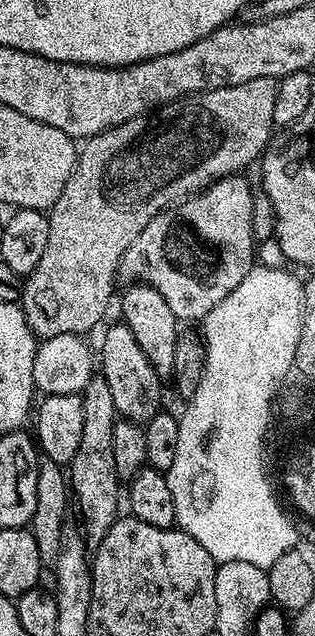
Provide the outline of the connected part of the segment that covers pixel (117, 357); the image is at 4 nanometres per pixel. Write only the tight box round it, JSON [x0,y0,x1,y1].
[99,323,163,423]

